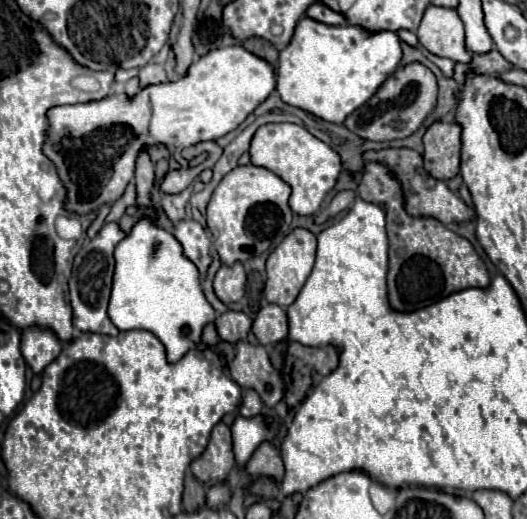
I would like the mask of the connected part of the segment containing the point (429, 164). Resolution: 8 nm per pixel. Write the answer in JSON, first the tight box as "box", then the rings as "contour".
{"box":[424,123,460,179],"contour":[[[432,123],[424,135],[424,169],[436,179],[452,179],[460,171],[460,125]]]}

